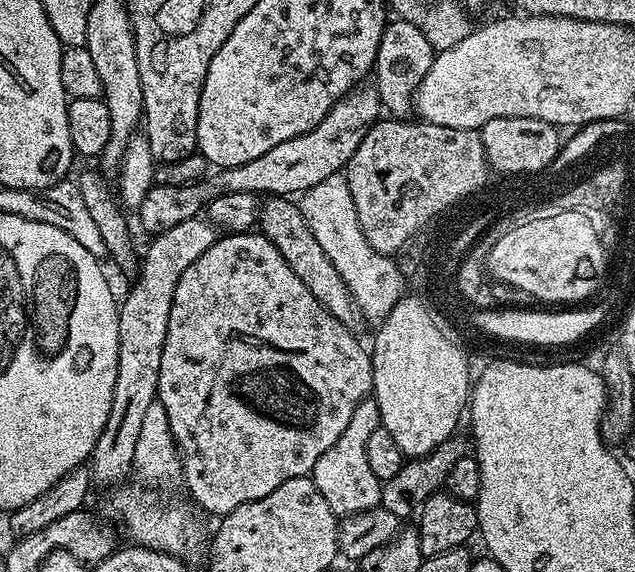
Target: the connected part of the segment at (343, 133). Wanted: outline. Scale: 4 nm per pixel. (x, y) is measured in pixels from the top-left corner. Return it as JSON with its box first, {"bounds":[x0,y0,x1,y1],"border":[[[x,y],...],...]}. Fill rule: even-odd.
{"bounds":[136,84,381,236],"border":[[[361,84],[355,90],[349,92],[345,98],[340,98],[339,101],[334,103],[317,126],[294,136],[290,140],[282,140],[282,144],[270,148],[270,152],[262,152],[262,156],[257,156],[255,160],[237,166],[213,169],[211,172],[205,173],[195,184],[153,185],[136,209],[138,220],[149,233],[148,235],[155,236],[166,232],[169,228],[174,228],[175,225],[182,223],[184,220],[197,217],[204,209],[207,209],[211,200],[217,199],[218,196],[224,195],[226,192],[250,192],[257,196],[272,196],[276,190],[289,190],[292,196],[305,194],[307,190],[314,188],[316,184],[322,182],[331,174],[341,173],[347,167],[350,156],[354,156],[354,152],[358,152],[358,144],[362,144],[362,136],[366,136],[368,129],[375,122],[381,121],[381,118],[380,93],[376,90],[375,85]]]}

